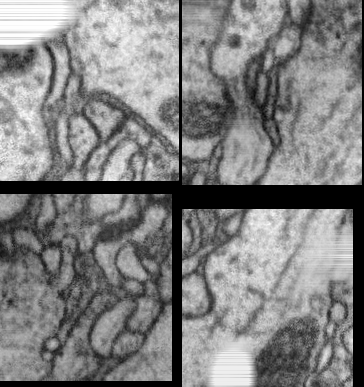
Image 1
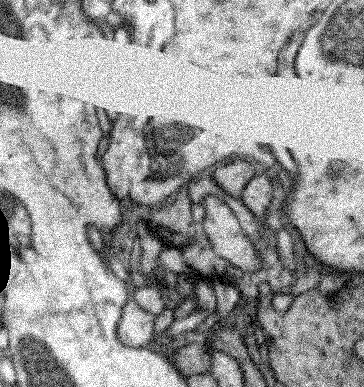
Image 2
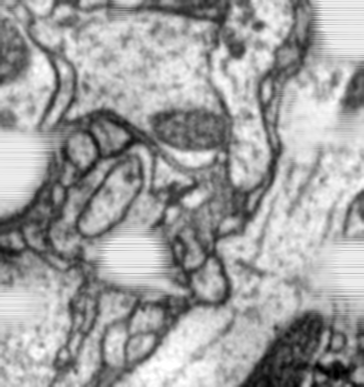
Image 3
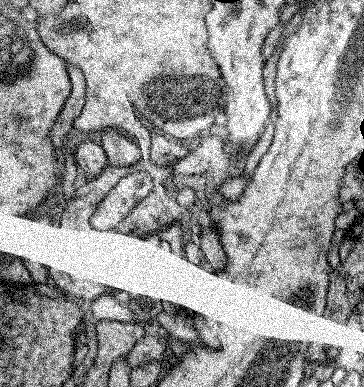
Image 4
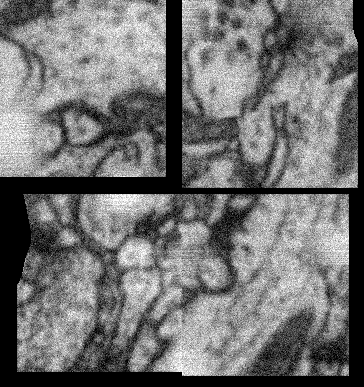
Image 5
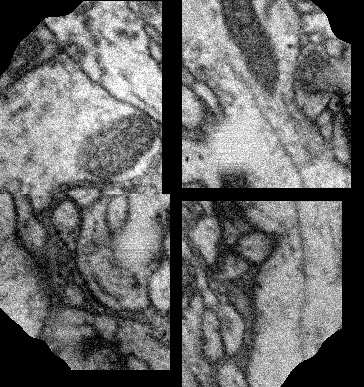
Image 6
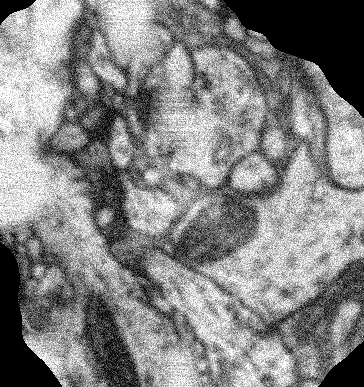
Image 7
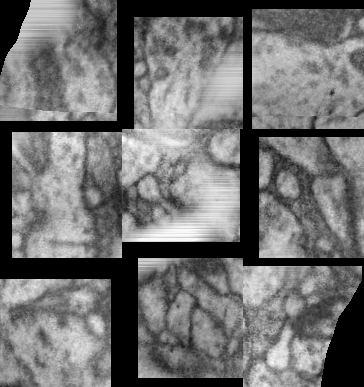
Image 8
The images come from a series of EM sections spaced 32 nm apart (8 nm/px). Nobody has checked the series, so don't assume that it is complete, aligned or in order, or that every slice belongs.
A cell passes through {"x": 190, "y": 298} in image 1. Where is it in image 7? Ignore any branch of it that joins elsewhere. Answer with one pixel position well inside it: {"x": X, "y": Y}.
{"x": 70, "y": 138}

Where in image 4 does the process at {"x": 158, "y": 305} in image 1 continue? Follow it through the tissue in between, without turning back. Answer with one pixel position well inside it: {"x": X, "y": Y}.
{"x": 149, "y": 349}

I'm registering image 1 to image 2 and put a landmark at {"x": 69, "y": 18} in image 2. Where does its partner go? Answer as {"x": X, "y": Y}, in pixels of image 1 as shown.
{"x": 313, "y": 48}

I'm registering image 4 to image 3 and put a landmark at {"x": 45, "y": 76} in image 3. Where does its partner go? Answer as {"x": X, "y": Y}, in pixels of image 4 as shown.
{"x": 57, "y": 79}

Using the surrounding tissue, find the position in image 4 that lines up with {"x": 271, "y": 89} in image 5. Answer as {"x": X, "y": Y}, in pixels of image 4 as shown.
{"x": 293, "y": 47}

